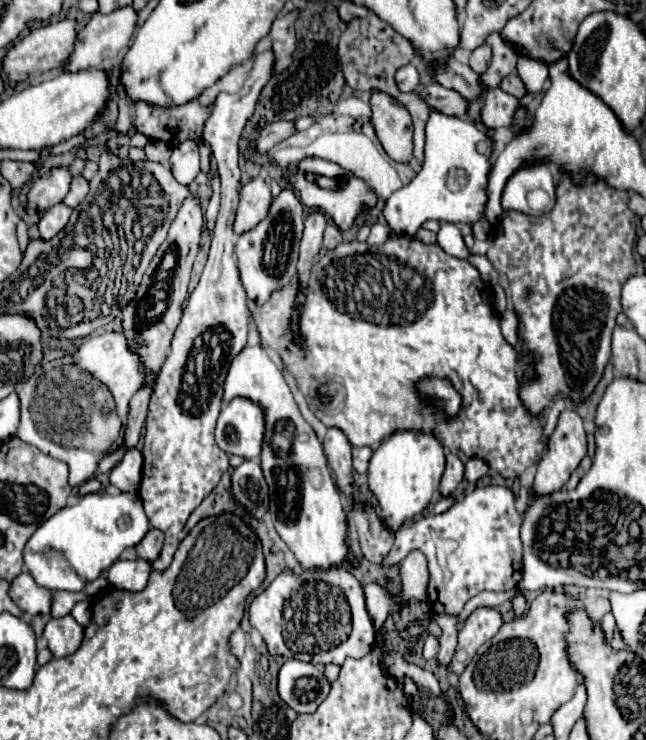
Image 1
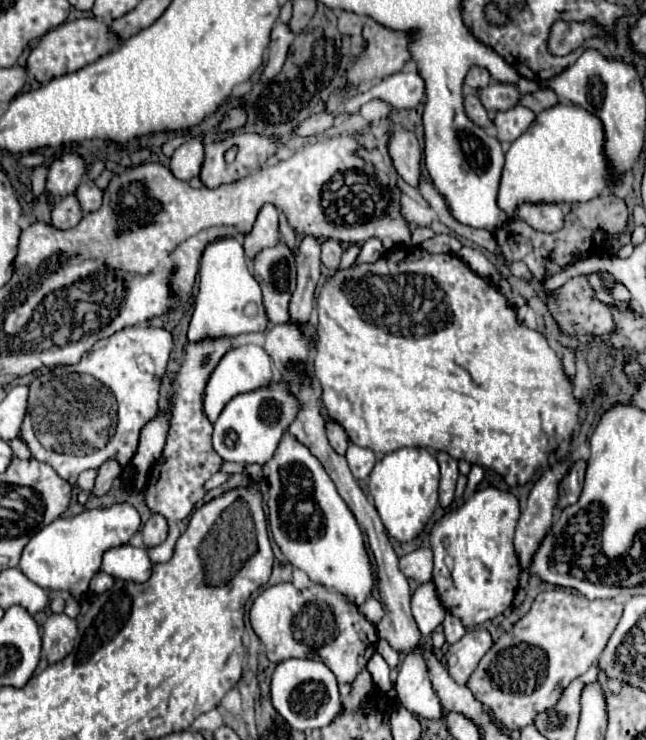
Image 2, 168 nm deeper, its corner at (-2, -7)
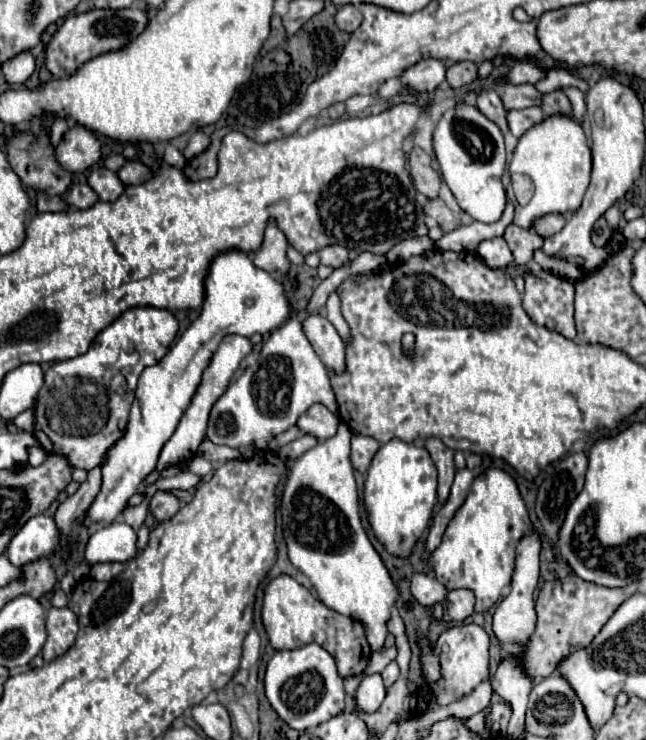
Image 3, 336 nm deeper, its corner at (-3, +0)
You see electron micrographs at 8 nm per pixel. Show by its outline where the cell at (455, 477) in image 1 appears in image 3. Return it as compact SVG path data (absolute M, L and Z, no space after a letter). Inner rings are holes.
M429 438L425 442L425 448L429 450L437 470L439 470L439 488L437 488L437 498L443 504L449 498L449 490L455 478L455 462L453 462L453 450L447 448L439 438Z

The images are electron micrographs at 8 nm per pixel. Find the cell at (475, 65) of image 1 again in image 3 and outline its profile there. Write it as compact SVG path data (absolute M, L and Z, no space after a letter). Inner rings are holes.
M457 62L447 70L447 82L451 88L461 88L477 80L477 64L471 62Z

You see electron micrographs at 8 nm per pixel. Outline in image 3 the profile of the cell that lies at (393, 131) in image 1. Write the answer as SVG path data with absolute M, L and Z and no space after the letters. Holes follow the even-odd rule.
M411 150L409 154L409 174L415 188L427 198L435 198L439 192L439 176L431 168L431 158L425 150Z

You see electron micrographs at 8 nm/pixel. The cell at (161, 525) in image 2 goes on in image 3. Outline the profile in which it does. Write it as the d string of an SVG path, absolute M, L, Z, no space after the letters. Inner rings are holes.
M157 492L149 504L149 512L155 520L171 520L175 512L179 512L179 500L169 492Z

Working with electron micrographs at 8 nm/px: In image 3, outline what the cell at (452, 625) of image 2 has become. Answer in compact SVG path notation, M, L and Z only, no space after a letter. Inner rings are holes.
M451 590L447 596L447 614L455 622L463 622L473 614L475 598L469 590Z

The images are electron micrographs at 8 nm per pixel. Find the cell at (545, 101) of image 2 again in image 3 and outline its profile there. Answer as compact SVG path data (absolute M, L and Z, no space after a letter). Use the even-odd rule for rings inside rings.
M555 90L555 92L543 94L543 98L541 98L541 110L543 110L545 116L571 114L571 102L569 102L569 98L561 90Z

